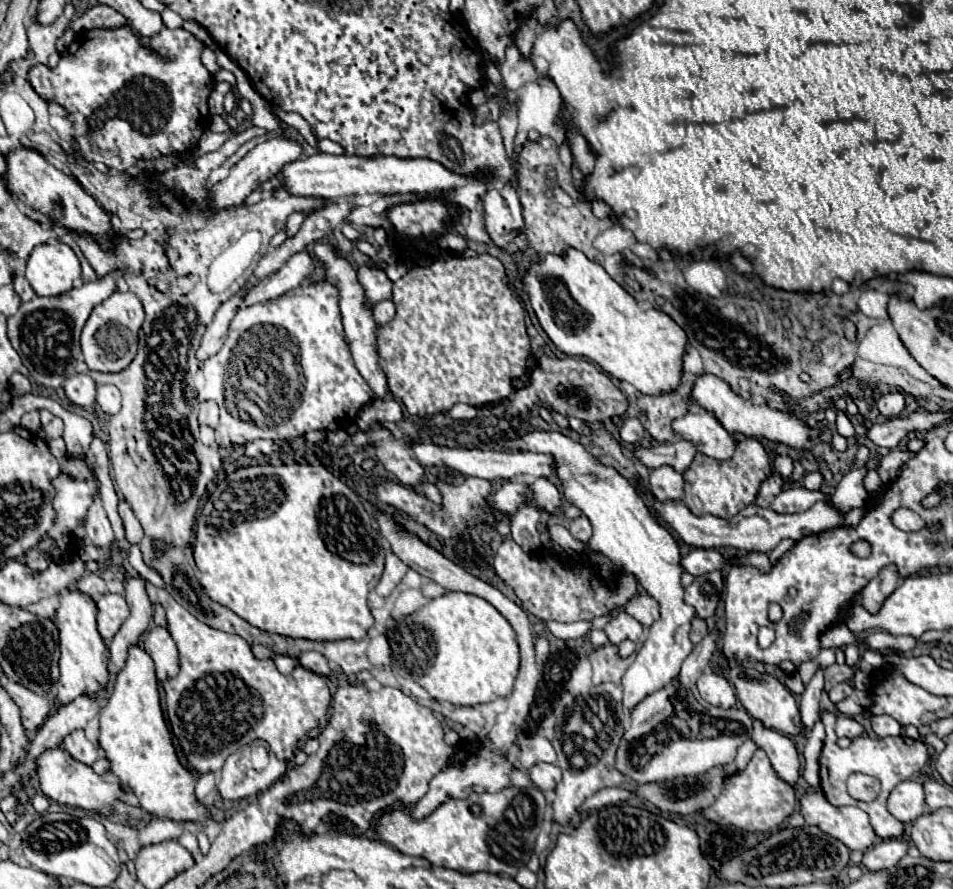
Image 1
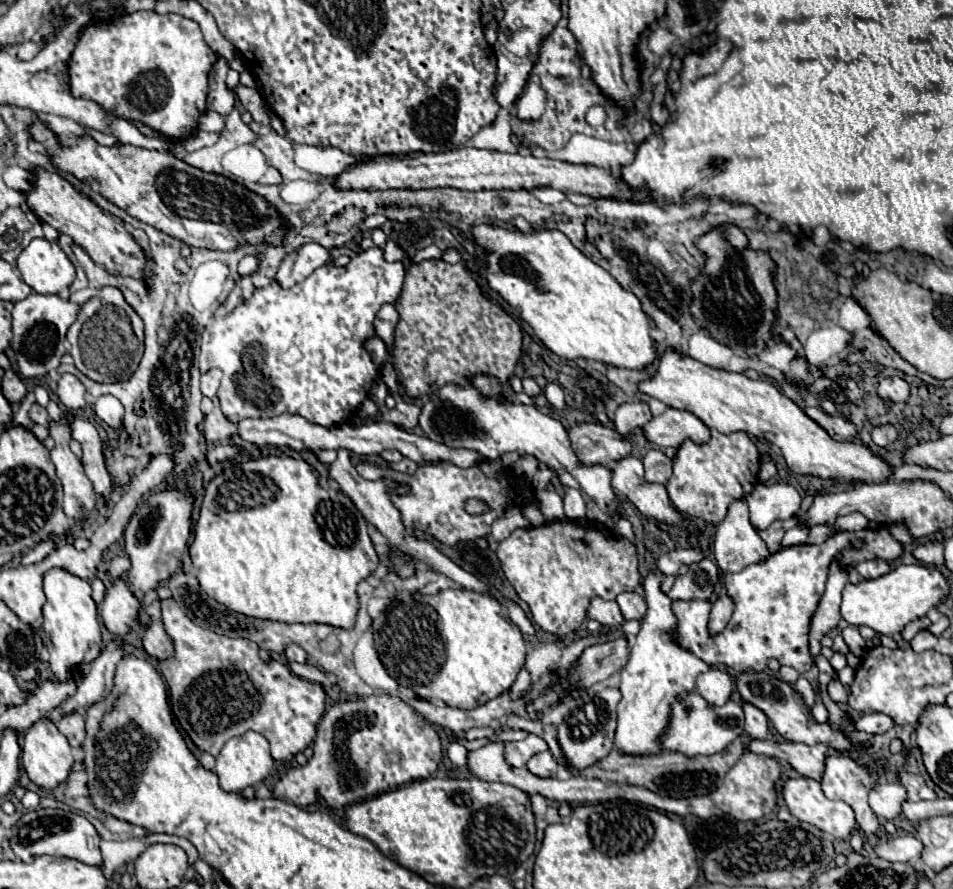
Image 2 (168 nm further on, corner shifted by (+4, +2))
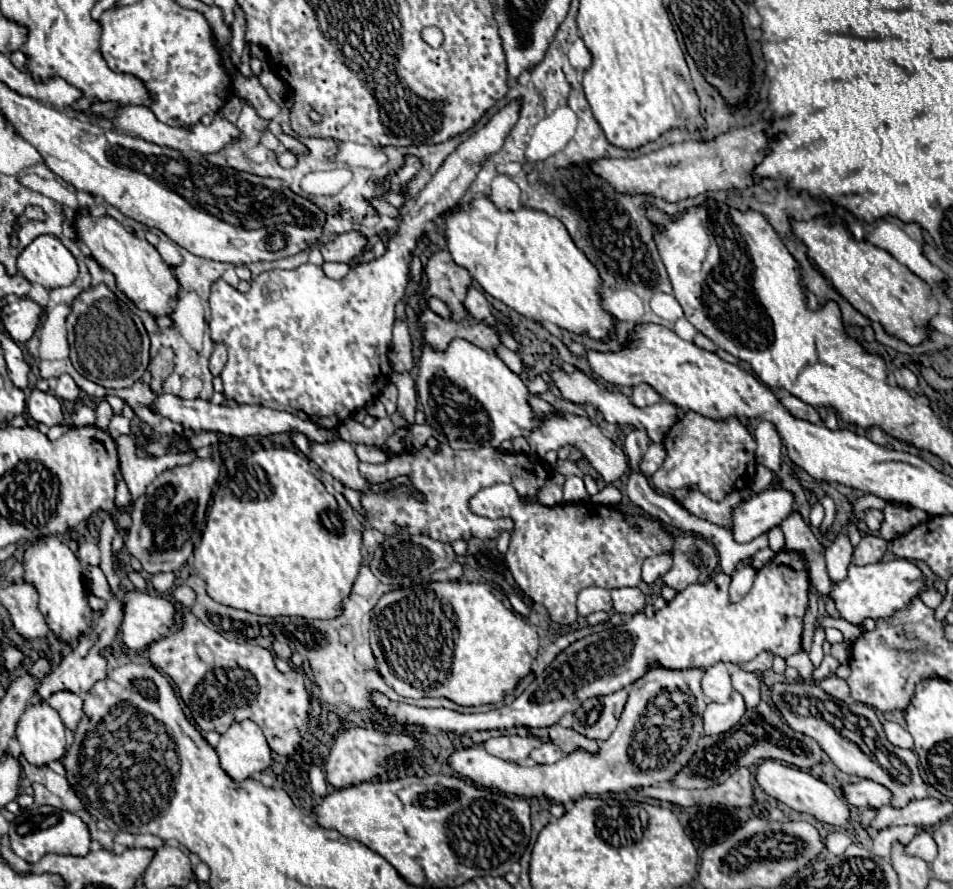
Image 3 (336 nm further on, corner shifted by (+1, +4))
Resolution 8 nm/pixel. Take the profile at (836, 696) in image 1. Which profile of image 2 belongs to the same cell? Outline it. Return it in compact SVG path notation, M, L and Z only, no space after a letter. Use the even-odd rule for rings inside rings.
M832 680L832 682L828 684L828 694L830 694L830 698L832 698L836 704L844 704L844 702L848 700L848 692L846 692L846 688L844 688L838 680Z

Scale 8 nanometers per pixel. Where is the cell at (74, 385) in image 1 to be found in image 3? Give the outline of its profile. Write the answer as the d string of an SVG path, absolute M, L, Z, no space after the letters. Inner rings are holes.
M63 374L57 378L55 396L61 400L69 400L69 402L75 402L79 398L79 386L75 384L75 380L69 374Z

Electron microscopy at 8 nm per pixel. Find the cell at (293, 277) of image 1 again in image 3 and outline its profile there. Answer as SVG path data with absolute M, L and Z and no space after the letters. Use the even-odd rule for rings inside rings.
M351 230L351 232L341 234L335 242L321 246L321 254L323 254L325 262L351 264L365 248L367 248L367 238L361 232Z

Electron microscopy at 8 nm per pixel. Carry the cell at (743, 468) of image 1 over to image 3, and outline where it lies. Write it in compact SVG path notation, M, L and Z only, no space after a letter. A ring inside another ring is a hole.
M687 410L663 438L667 450L663 468L651 476L651 484L657 492L683 500L687 490L699 490L711 500L723 500L737 488L749 488L755 478L755 438L737 420L713 420Z

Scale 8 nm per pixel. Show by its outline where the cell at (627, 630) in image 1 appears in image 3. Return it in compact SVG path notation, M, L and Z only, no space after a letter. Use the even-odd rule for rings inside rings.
M597 586L583 588L579 592L579 596L577 596L577 612L579 612L579 616L587 616L587 614L597 612L597 610L605 610L605 612L613 610L609 590L597 588Z

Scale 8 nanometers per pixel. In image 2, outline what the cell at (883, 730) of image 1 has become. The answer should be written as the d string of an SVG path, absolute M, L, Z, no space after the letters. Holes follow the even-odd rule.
M862 714L860 718L854 720L854 728L856 730L864 730L870 734L884 734L890 728L894 728L894 720L888 714Z

